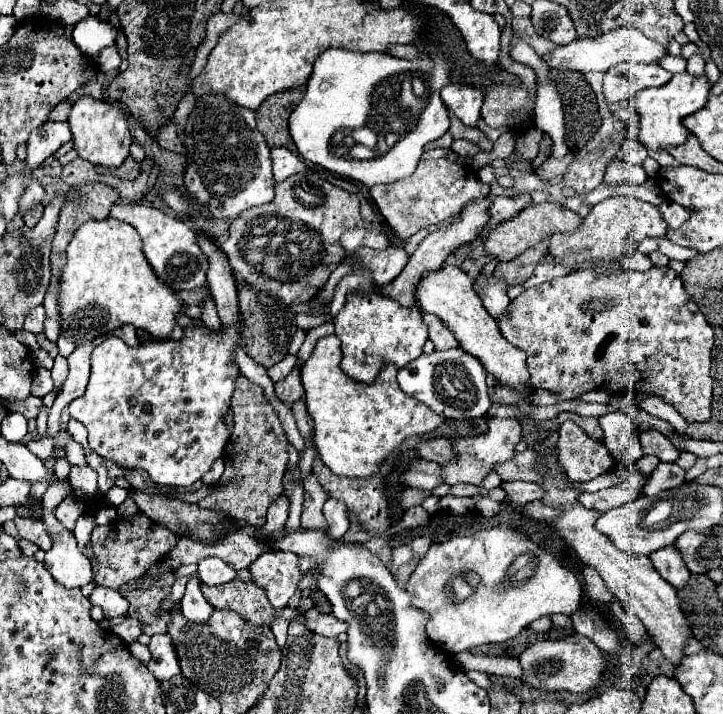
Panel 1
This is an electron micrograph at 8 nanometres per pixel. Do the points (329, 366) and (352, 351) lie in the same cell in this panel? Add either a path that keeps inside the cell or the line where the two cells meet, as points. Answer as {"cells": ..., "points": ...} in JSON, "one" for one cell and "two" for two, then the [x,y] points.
{"cells":"two","points":[[334,334],[341,340],[341,369],[348,376],[355,379],[355,381],[368,384],[373,383],[385,365],[391,364],[398,368]]}

